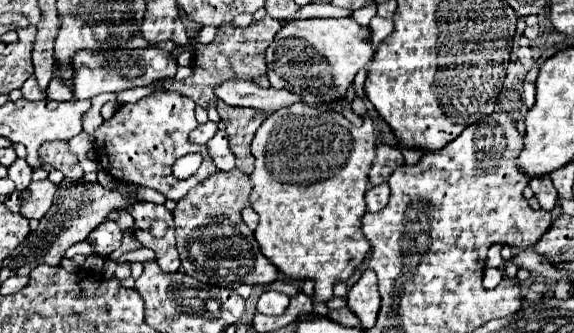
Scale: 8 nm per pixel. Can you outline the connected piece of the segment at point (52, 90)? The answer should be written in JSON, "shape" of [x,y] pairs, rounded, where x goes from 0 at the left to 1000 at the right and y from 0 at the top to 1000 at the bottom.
{"shape":[[[101,213],[94,219],[94,228],[84,255],[80,279],[85,300],[111,306],[129,297],[129,285],[122,261],[115,258],[110,249],[110,240],[101,228]]]}

